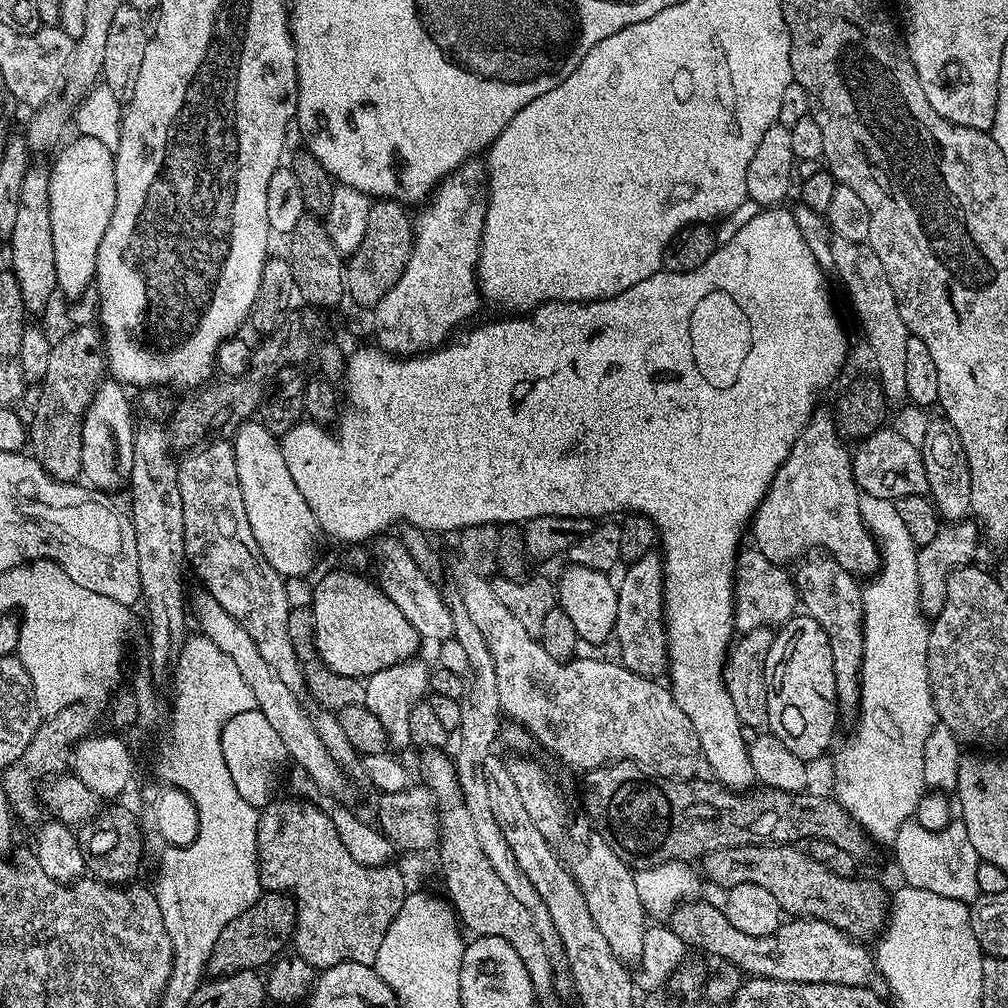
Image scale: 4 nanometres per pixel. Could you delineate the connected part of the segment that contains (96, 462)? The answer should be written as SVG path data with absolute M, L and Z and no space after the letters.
M107 379L100 383L97 387L97 393L94 395L93 399L91 400L87 412L85 413L85 418L83 420L83 428L81 428L82 434L82 473L83 479L97 491L103 491L109 494L117 494L116 492L122 491L122 493L129 487L129 480L131 478L131 466L133 465L134 459L134 442L135 442L135 434L137 429L132 426L132 408L134 412L134 404L128 401L128 396L126 393L125 385L121 384L119 380L114 379Z

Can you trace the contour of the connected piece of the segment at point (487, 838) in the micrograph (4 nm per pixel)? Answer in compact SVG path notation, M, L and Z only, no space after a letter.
M466 618L456 620L454 637L459 645L463 647L465 653L467 653L470 673L470 679L464 686L464 696L459 700L460 709L462 710L462 722L458 729L460 745L457 746L456 752L454 751L458 786L462 790L464 805L466 810L470 810L470 818L474 818L474 830L478 830L478 842L482 842L482 851L486 854L486 858L490 858L490 866L494 866L494 871L498 873L498 878L502 878L502 882L506 882L506 890L510 890L510 894L514 894L514 898L518 898L518 902L522 902L522 906L526 906L526 910L532 916L532 921L542 938L542 942L548 947L549 956L553 958L563 957L564 948L560 945L560 939L554 930L554 922L550 922L550 910L546 910L546 902L542 902L542 898L538 898L538 890L534 890L534 886L530 886L530 878L526 878L526 874L522 874L518 862L514 862L514 854L510 851L510 845L506 842L506 838L503 837L500 829L497 809L490 806L490 794L492 793L490 768L484 765L484 759L491 754L496 740L498 744L498 735L502 728L502 723L500 724L500 720L502 721L502 709L500 707L500 699L498 698L498 674L494 672L494 658L490 658L490 646L486 646L486 640L479 633L478 626L474 626L474 622L470 622Z

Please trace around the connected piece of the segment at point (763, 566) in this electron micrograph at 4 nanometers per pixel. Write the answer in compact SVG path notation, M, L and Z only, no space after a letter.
M741 551L736 557L736 602L734 605L734 628L743 634L765 626L779 626L792 619L798 612L795 583L790 582L783 567L772 564L760 552Z

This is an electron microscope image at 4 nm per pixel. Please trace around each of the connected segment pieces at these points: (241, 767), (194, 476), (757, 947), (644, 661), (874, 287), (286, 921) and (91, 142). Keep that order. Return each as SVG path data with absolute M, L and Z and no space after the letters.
M259 709L243 711L230 718L222 730L222 756L235 790L247 805L259 810L275 799L284 766L287 767L289 761L288 751Z
M213 439L185 455L178 467L178 486L181 487L183 529L185 531L185 557L192 563L196 576L204 580L203 587L222 606L226 613L246 628L263 661L272 667L283 685L291 692L300 694L305 691L304 671L300 668L298 654L294 654L294 646L290 642L290 626L286 602L285 577L280 576L262 558L262 550L258 550L258 542L254 542L254 530L250 530L250 521L246 519L246 506L242 502L242 490L238 482L238 466L234 462L234 450L228 440Z
M685 902L675 909L676 921L670 927L689 945L697 944L709 957L717 956L728 964L748 972L749 977L761 980L781 980L799 984L841 984L842 986L871 985L872 972L877 971L873 953L867 943L853 940L842 930L825 920L792 918L781 923L774 934L755 936L742 934L726 918L723 907L708 912L701 902Z
M653 550L623 569L624 577L618 580L618 618L614 641L620 647L619 663L638 676L660 678L668 666L668 635L664 633L664 561L659 551Z
M838 235L831 237L832 264L848 291L848 300L856 311L856 320L872 347L872 360L876 363L875 375L880 381L884 395L889 401L903 401L907 397L906 390L906 342L910 335L906 322L902 322L902 314L898 314L898 302L894 298L894 286L890 286L890 278L886 278L886 270L882 270L882 262L878 254L867 244L848 242Z
M264 892L256 899L254 906L238 914L238 918L234 918L234 922L218 934L218 942L214 942L214 950L208 959L207 975L219 978L263 969L287 949L284 947L292 944L295 932L296 901L284 892Z
M77 135L75 139L68 145L65 143L55 153L56 161L50 164L48 177L56 286L61 293L80 298L87 288L89 291L96 279L98 246L102 242L102 234L106 234L106 226L110 226L110 214L114 210L116 197L116 158L113 149L102 146L102 142L97 142L94 138Z

